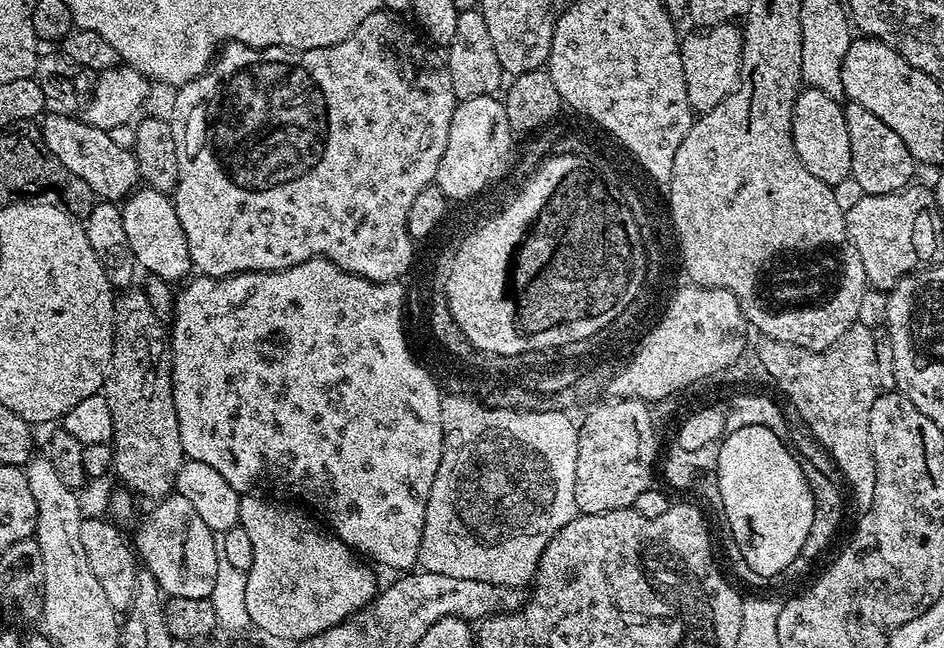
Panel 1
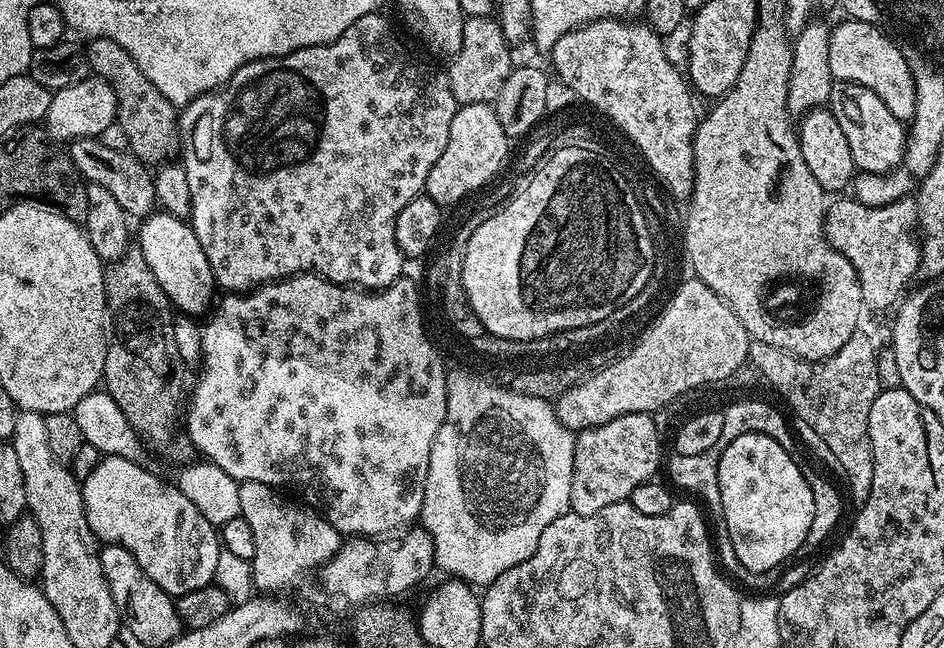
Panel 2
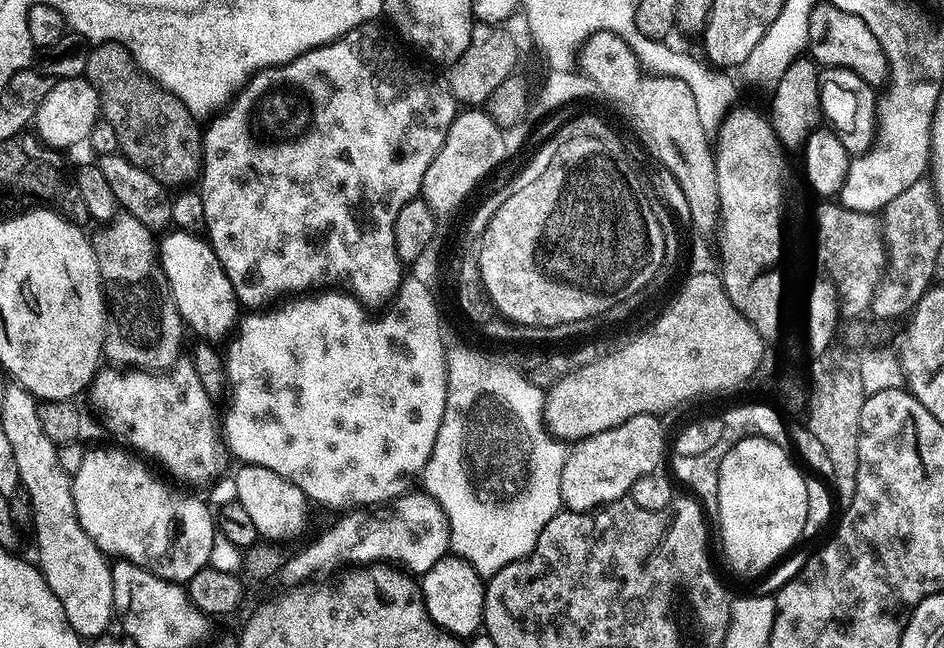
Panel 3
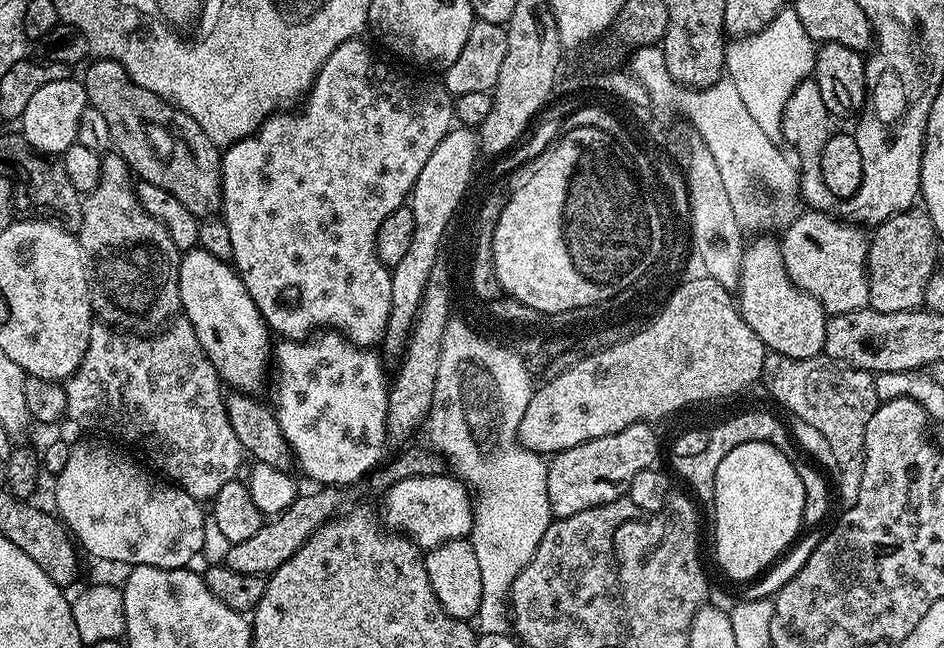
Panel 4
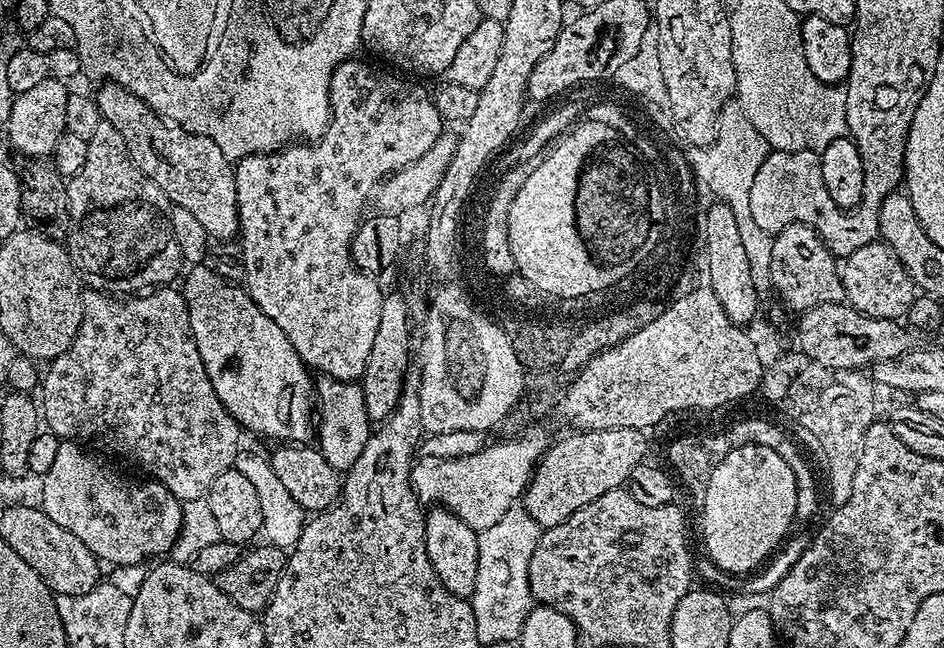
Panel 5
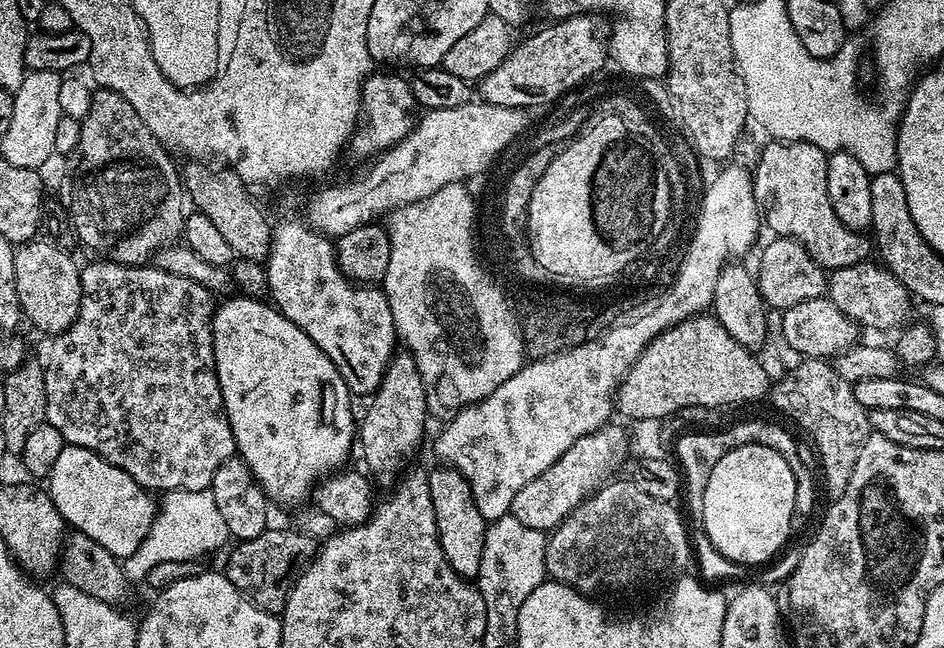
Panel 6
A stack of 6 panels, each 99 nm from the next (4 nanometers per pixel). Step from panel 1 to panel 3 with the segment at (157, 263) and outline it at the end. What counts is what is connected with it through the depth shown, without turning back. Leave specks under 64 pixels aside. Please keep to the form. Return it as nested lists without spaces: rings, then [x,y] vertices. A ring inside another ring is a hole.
[[[172,230],[168,234],[165,240],[159,241],[158,251],[180,316],[191,331],[193,328],[200,335],[201,341],[217,342],[238,324],[238,301],[234,286],[230,278],[226,278],[226,270],[222,262],[218,262],[207,239],[181,230]]]

